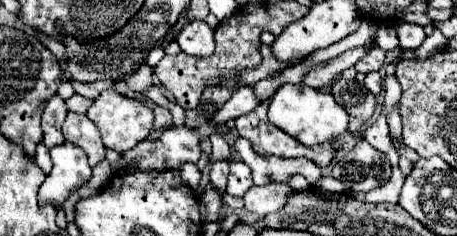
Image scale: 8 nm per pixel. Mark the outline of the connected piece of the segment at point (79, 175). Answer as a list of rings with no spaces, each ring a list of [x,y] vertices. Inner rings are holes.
[[[64,141],[50,149],[52,155],[52,171],[40,185],[40,201],[52,201],[56,207],[64,203],[68,193],[82,183],[86,183],[92,175],[88,165],[88,155],[80,145]]]

